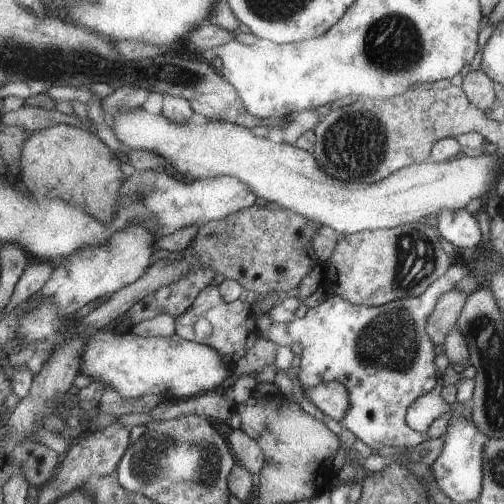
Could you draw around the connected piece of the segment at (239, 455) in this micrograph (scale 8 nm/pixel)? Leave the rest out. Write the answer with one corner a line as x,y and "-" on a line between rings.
241,429
232,430
228,444
236,456
237,463
243,465
252,475
260,474
265,466
264,452
260,444

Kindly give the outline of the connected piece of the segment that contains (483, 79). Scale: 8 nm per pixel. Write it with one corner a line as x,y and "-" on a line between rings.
482,69
470,71
466,75
461,88
467,94
468,101
484,112
493,108
497,100
491,78
482,72

